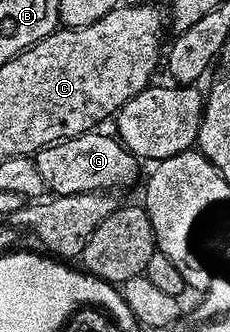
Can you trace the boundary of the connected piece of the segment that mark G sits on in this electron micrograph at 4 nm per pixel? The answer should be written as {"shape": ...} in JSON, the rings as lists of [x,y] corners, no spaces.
{"shape":[[[91,132],[63,142],[54,142],[33,155],[36,168],[44,176],[51,195],[114,192],[117,186],[130,186],[138,178],[139,159],[126,149],[113,133]]]}

